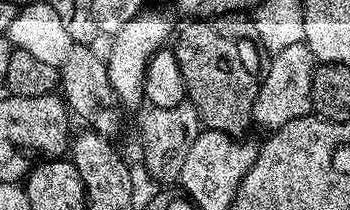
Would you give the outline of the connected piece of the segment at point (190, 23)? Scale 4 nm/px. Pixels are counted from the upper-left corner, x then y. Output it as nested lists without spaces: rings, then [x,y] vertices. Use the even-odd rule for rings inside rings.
[[[193,18],[184,22],[171,50],[176,56],[179,70],[183,73],[188,103],[195,106],[197,117],[208,131],[223,132],[235,137],[244,135],[246,133],[244,131],[252,125],[253,106],[260,88],[258,77],[245,66],[238,44],[209,25],[212,23],[201,18]]]

